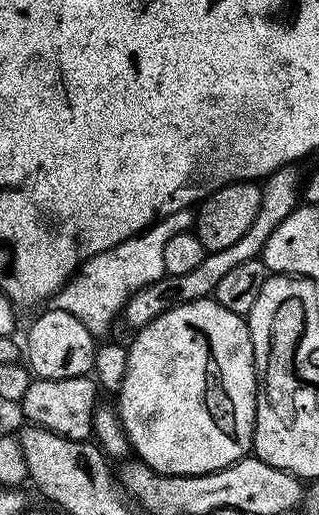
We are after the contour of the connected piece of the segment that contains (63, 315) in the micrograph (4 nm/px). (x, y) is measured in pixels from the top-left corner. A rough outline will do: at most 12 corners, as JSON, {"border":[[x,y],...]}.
{"border":[[71,312],[30,324],[23,358],[37,378],[92,375],[99,345]]}

